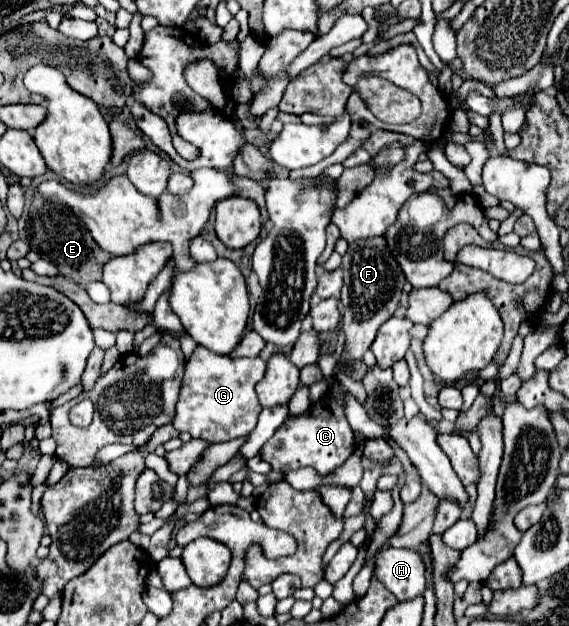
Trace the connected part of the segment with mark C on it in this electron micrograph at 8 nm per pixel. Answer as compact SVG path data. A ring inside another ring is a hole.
M324 401L314 403L308 413L300 417L290 417L274 435L268 443L264 443L262 449L262 459L270 463L274 471L288 473L300 467L314 467L320 475L326 475L340 467L350 455L354 453L354 433L352 427L348 425L344 411L342 411L342 401L328 401L324 407Z

